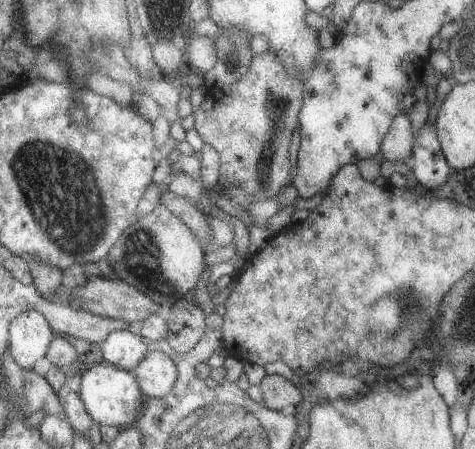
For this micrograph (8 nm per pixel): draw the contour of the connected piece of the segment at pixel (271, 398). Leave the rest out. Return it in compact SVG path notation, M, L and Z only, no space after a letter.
M262 373L258 379L258 387L262 391L262 405L270 411L280 411L286 405L300 405L300 389L296 381L288 381L280 375Z

